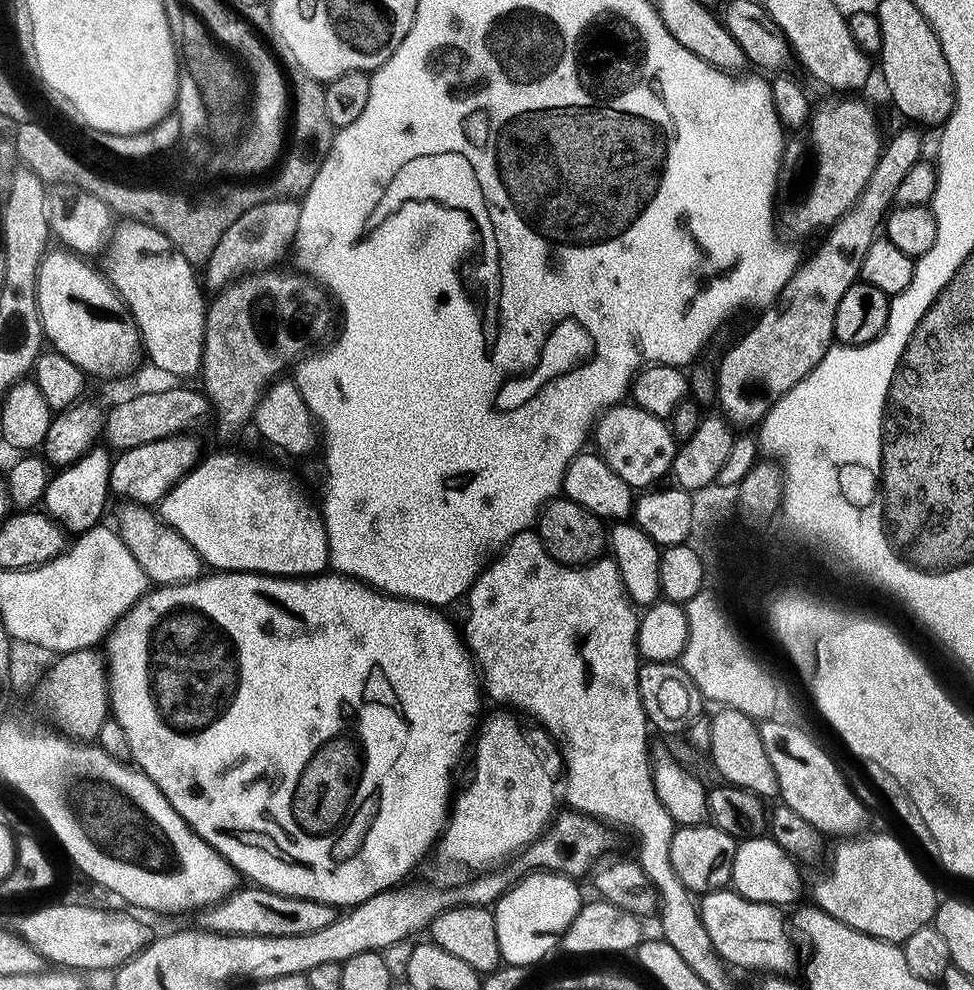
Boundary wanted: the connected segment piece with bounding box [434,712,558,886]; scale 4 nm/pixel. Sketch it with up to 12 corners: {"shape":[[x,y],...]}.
{"shape":[[485,715],[435,845],[459,885],[547,831],[558,794],[518,718]]}

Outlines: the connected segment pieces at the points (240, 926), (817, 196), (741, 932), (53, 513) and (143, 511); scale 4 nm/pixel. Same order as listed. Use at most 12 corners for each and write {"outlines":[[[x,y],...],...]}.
{"outlines":[[[240,886],[194,919],[230,936],[310,934],[331,904]],[[852,94],[784,146],[776,220],[827,230],[878,166],[880,124]],[[733,890],[698,911],[733,969],[792,974],[793,933],[777,905]],[[93,446],[45,486],[42,508],[65,533],[103,521],[113,457]],[[128,504],[120,536],[151,583],[203,575],[200,555],[153,509]]]}

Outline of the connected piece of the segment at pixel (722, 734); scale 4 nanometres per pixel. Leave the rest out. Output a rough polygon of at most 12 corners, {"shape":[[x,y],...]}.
{"shape":[[741,710],[711,713],[706,749],[720,778],[779,797],[760,726]]}

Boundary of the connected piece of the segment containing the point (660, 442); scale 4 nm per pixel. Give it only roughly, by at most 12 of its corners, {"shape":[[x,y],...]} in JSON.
{"shape":[[621,402],[600,413],[594,451],[633,490],[671,473],[678,440]]}

